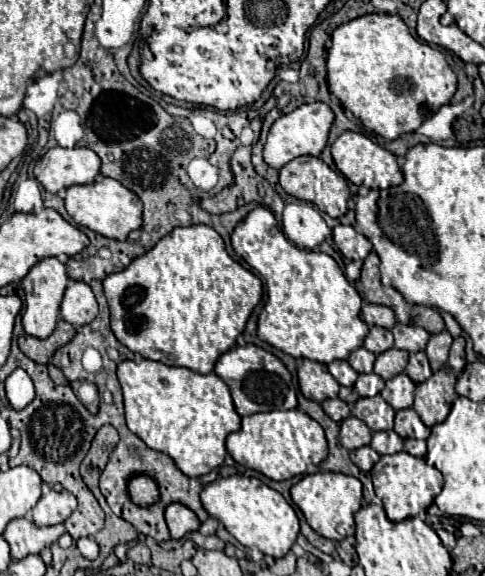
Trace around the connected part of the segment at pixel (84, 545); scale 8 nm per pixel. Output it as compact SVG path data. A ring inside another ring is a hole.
M81 538L81 540L77 542L77 550L79 550L81 556L87 558L87 560L95 560L97 554L99 554L99 546L97 546L97 542L95 542L93 538Z

